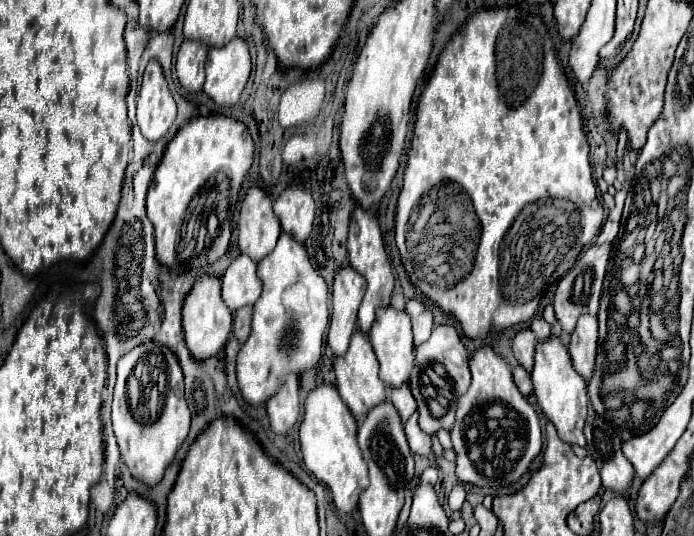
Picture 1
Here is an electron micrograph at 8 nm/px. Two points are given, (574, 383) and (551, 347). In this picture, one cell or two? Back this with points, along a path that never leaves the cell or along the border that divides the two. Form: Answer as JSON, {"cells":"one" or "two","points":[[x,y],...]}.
{"cells":"one","points":[[553,373]]}

